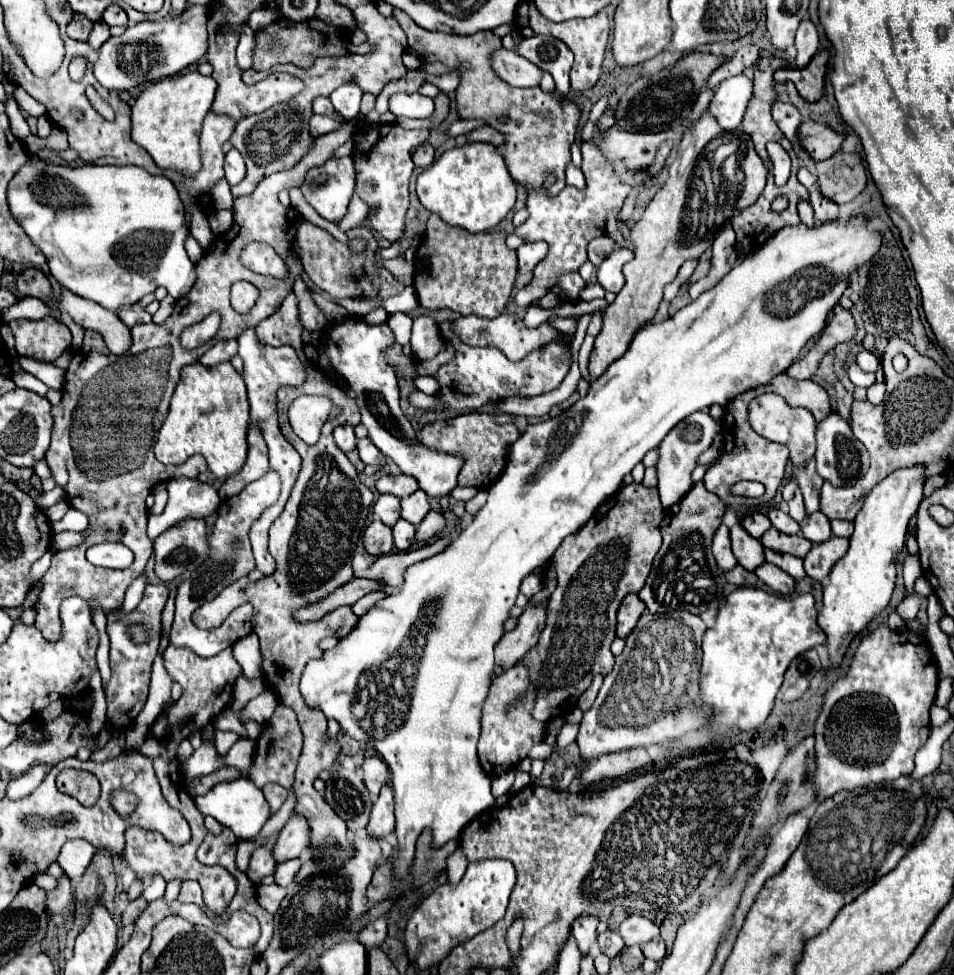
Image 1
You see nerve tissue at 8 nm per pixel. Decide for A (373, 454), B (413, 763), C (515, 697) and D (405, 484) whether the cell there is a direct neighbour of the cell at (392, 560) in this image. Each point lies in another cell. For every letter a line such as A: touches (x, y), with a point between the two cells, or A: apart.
A: apart
B: touches (426, 558)
C: apart
D: apart

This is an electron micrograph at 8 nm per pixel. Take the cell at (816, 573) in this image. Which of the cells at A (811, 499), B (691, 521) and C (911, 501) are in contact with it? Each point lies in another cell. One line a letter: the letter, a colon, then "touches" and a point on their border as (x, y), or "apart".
A: apart
B: apart
C: touches (838, 560)

